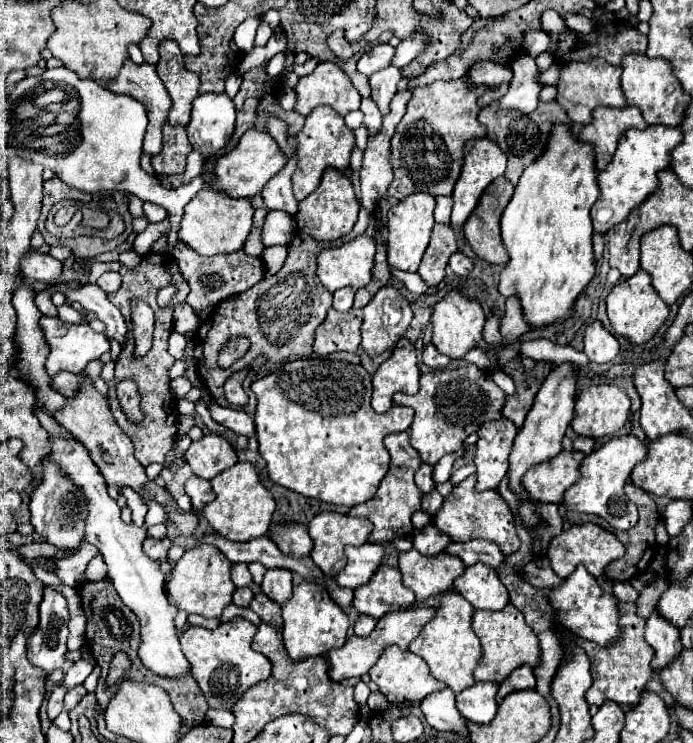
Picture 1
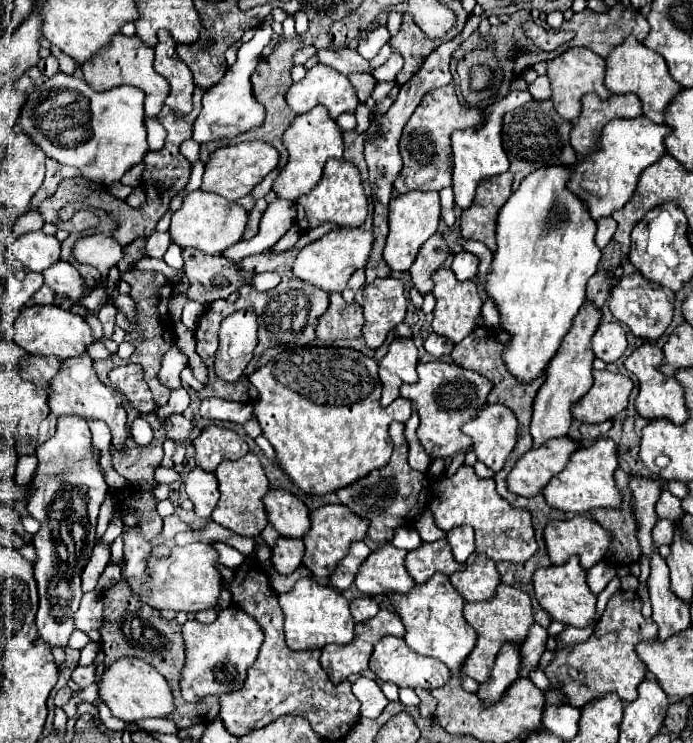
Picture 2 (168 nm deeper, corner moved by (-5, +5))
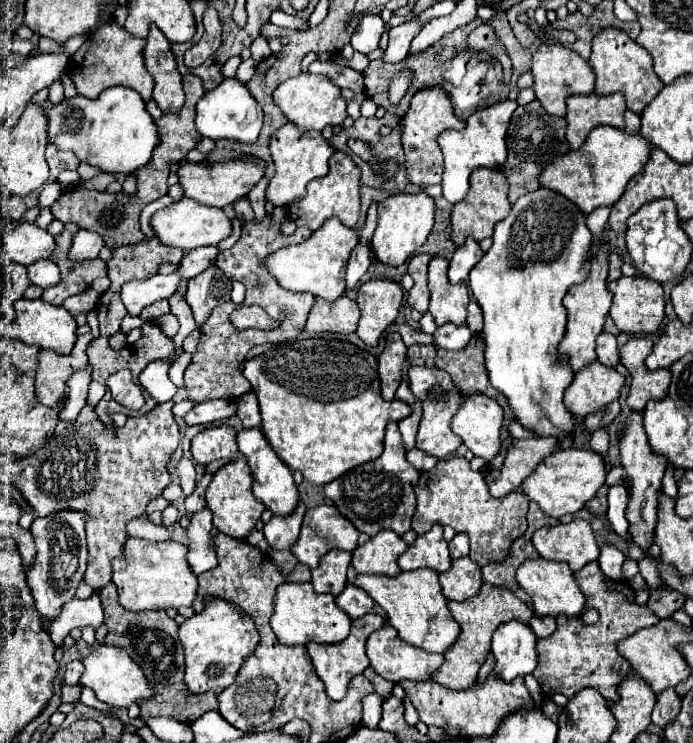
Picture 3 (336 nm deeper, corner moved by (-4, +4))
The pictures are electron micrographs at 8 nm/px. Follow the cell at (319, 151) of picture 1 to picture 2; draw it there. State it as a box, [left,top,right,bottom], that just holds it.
[272,105,344,201]

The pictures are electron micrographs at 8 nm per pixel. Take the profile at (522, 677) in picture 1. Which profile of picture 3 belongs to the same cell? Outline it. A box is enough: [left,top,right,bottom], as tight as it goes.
[531,616,555,638]

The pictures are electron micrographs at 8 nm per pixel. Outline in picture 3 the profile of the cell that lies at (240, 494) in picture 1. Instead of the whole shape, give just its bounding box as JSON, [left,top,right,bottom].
[205,458,265,538]

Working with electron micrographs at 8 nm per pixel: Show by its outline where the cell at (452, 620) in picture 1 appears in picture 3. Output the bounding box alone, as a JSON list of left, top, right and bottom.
[353,568,461,654]

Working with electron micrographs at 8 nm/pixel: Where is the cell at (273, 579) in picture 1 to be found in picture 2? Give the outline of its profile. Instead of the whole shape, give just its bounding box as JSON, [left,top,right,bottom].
[272,537,304,575]

